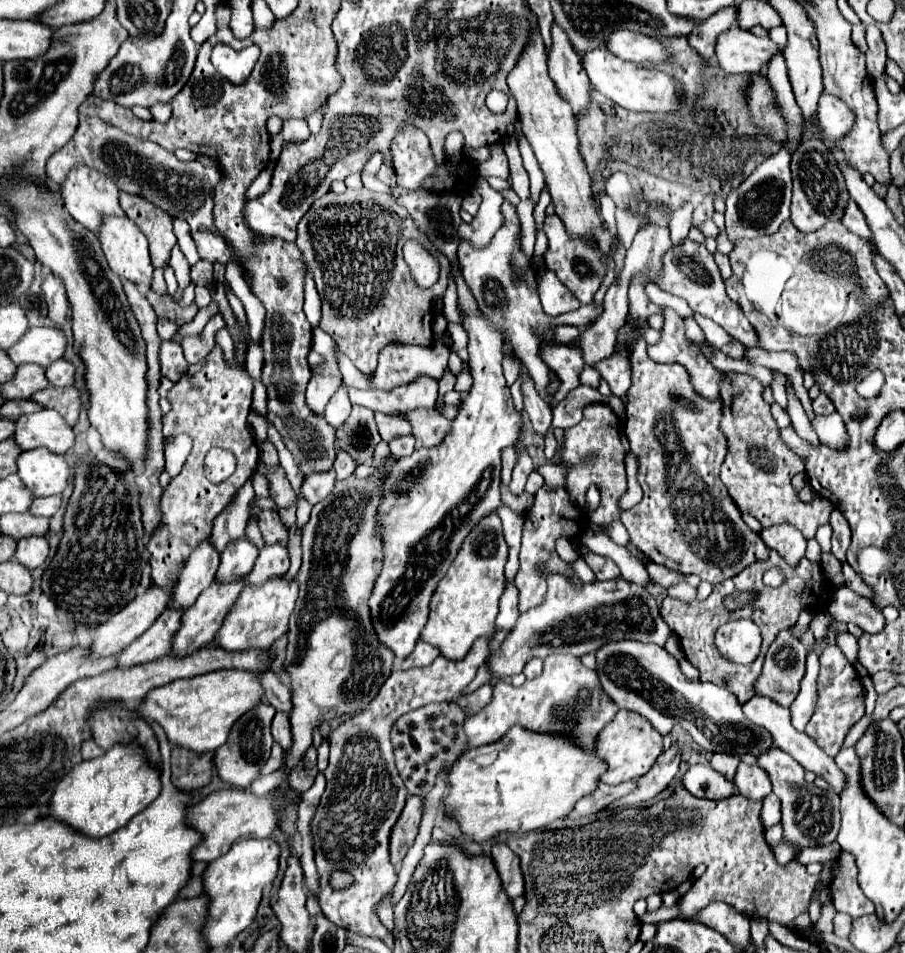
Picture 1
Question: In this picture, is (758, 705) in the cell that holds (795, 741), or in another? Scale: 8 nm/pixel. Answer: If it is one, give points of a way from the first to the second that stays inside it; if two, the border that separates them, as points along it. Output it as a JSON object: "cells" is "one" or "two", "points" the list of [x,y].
{"cells":"one","points":[[778,722]]}

